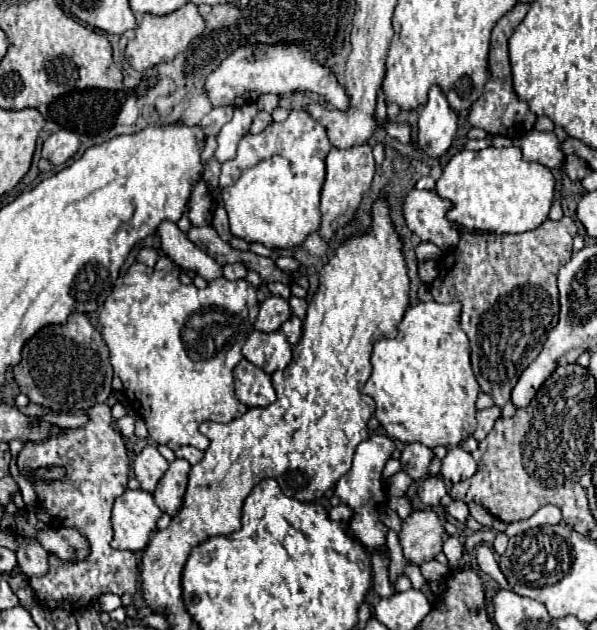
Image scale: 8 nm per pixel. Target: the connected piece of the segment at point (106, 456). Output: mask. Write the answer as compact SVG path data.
M95 404L89 412L89 422L81 428L75 430L63 430L57 438L49 438L41 444L25 444L23 450L19 452L17 458L17 466L21 470L21 474L27 478L29 476L29 468L39 468L39 466L65 466L67 468L67 476L65 480L57 480L57 482L49 482L49 484L35 484L39 502L43 504L43 508L49 510L49 514L55 518L57 526L75 526L89 542L91 542L91 554L87 556L85 562L75 564L75 562L63 562L55 556L49 556L49 572L41 578L31 578L31 588L37 596L37 600L55 610L67 610L67 612L77 612L81 608L87 608L95 602L95 598L99 598L101 594L135 594L137 592L137 558L133 552L129 550L113 550L109 546L111 542L111 508L115 498L119 498L125 490L127 490L127 472L129 472L129 458L127 458L127 450L123 444L121 434L113 428L113 418L111 418L111 408L107 404Z

